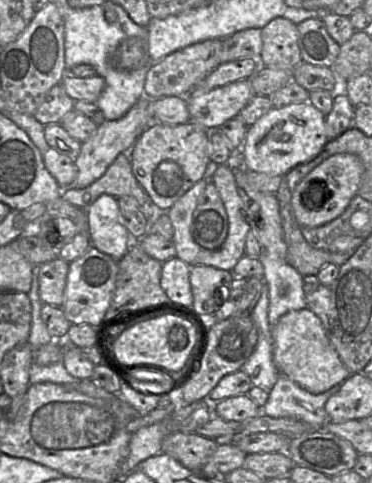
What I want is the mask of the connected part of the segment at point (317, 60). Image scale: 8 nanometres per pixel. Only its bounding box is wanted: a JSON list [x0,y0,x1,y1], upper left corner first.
[297,17,340,68]

